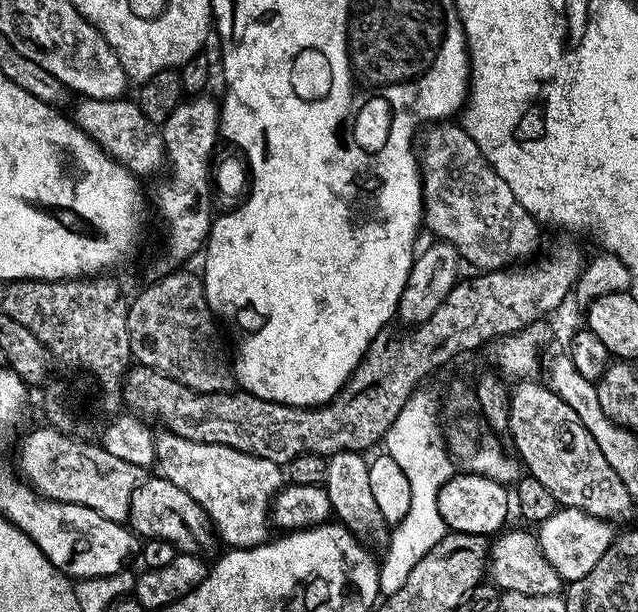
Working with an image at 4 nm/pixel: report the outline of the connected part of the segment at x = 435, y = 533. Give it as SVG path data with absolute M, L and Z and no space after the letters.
M417 391L409 397L406 407L398 411L398 419L390 427L390 431L382 442L387 456L402 467L406 479L410 479L410 511L391 530L387 538L388 551L380 566L380 592L387 595L398 591L402 583L406 583L406 575L414 571L418 561L432 547L444 538L446 526L441 521L438 509L439 489L448 481L453 460L446 448L446 438L442 432L442 417L438 412L438 401L428 393Z

